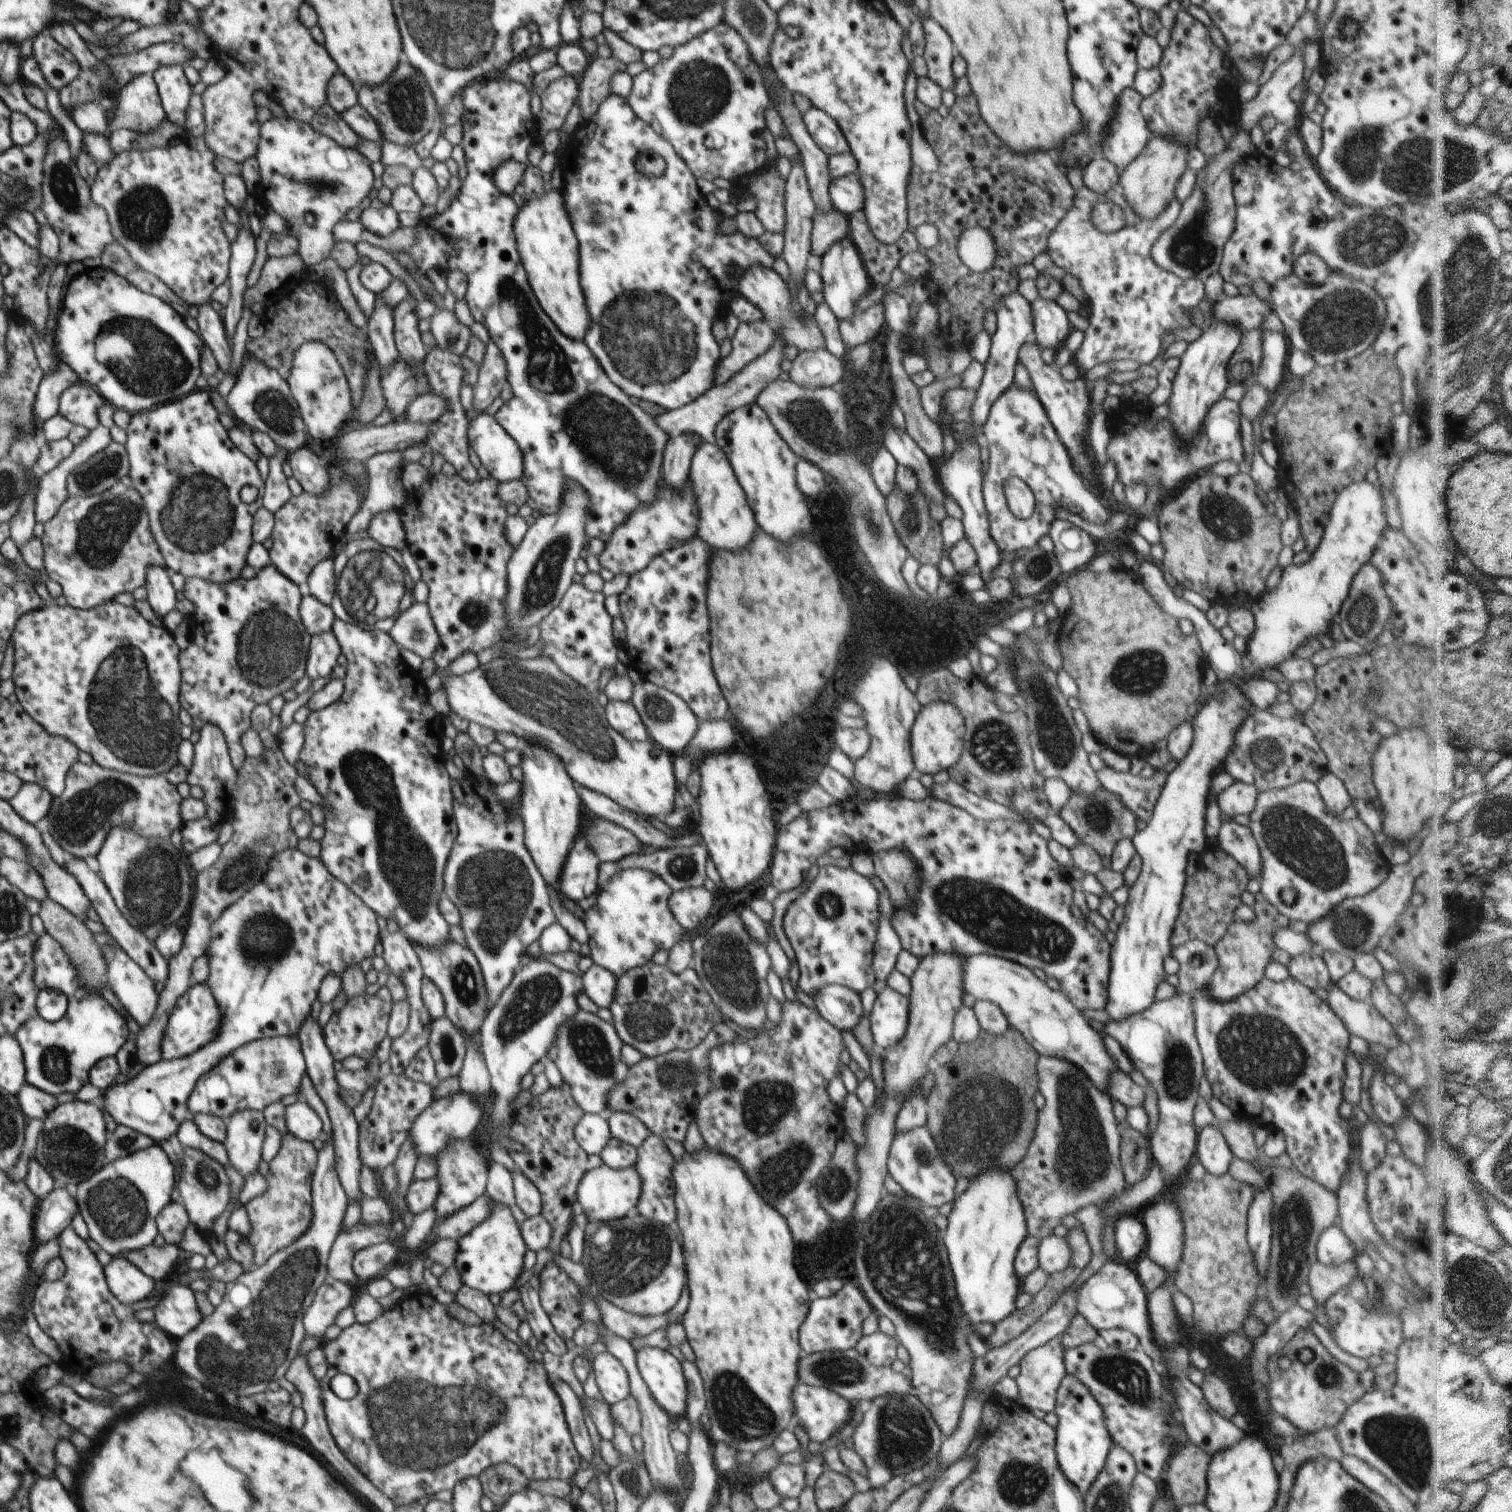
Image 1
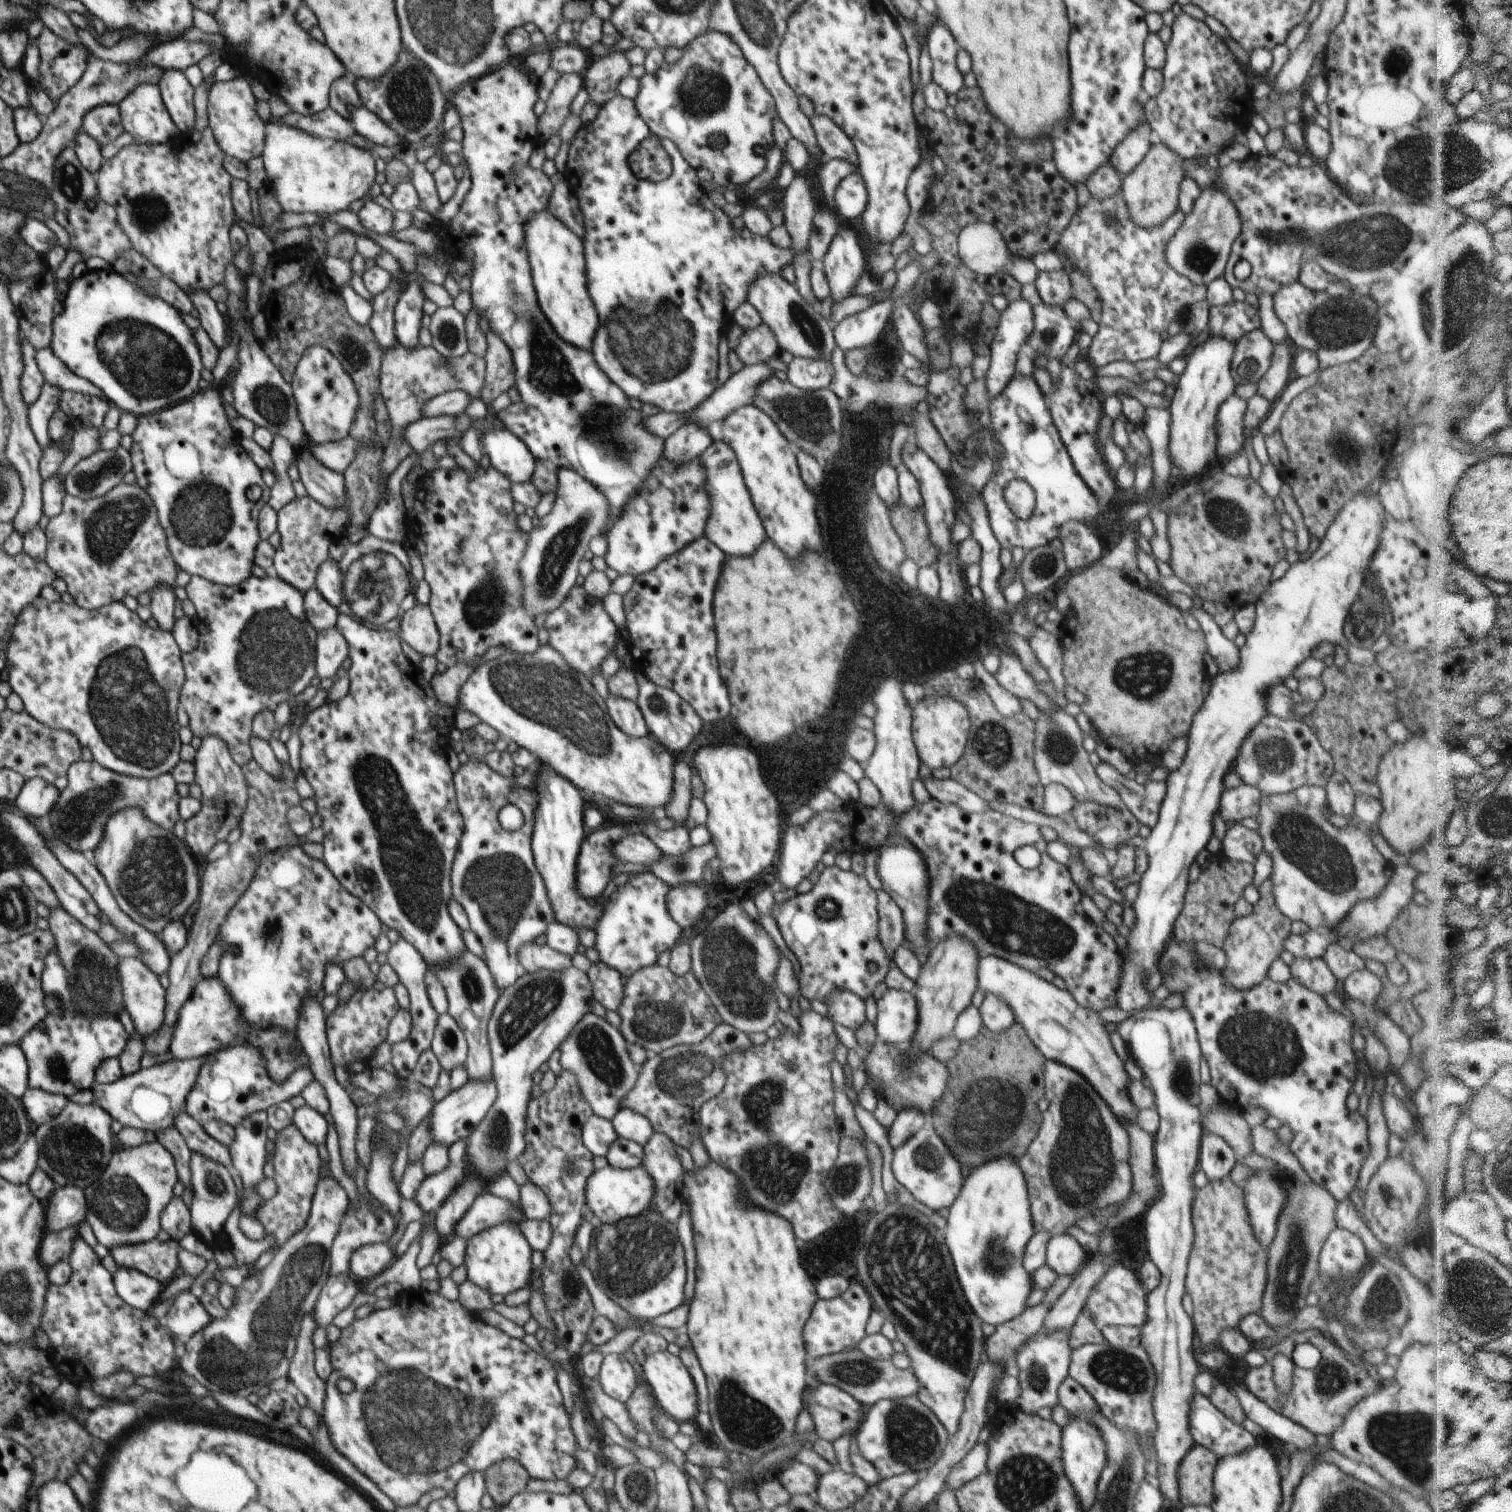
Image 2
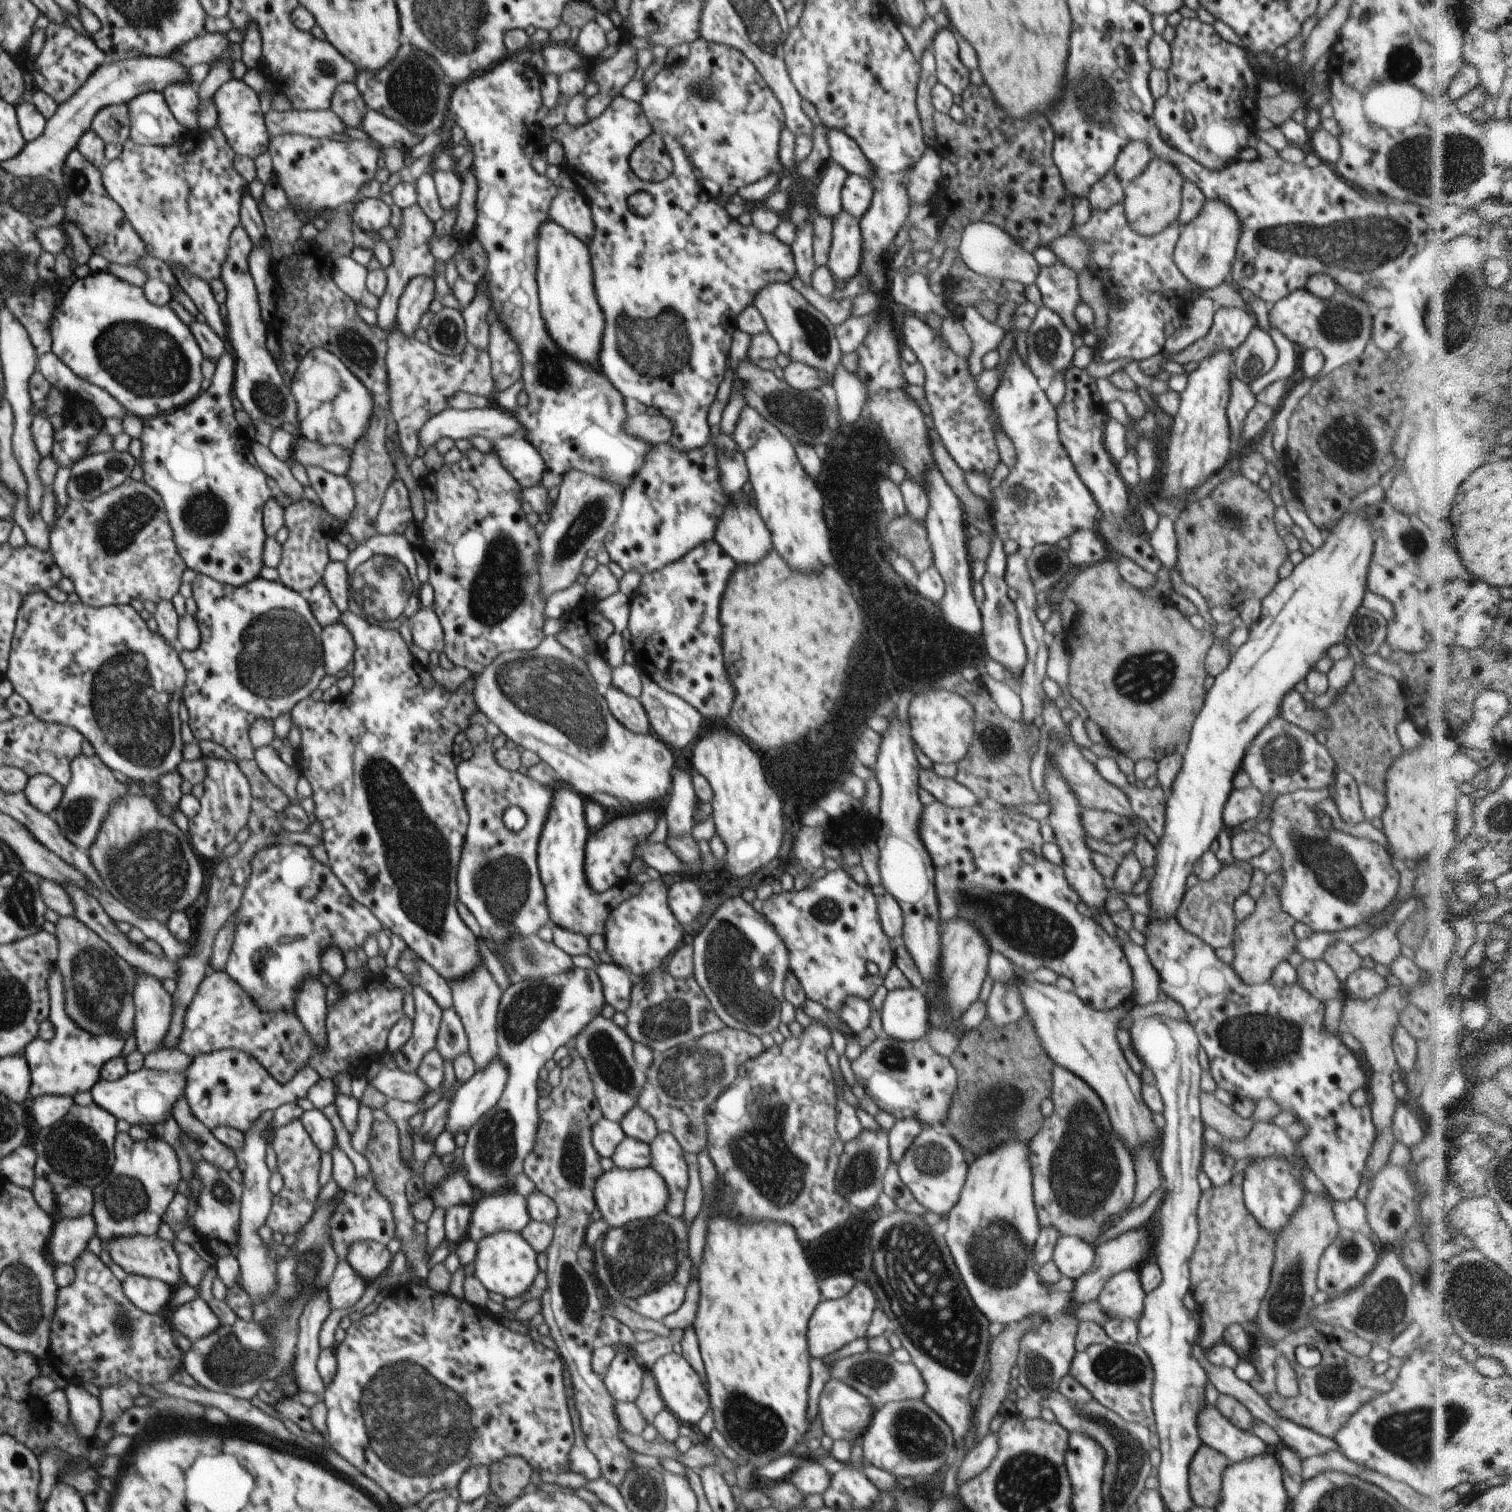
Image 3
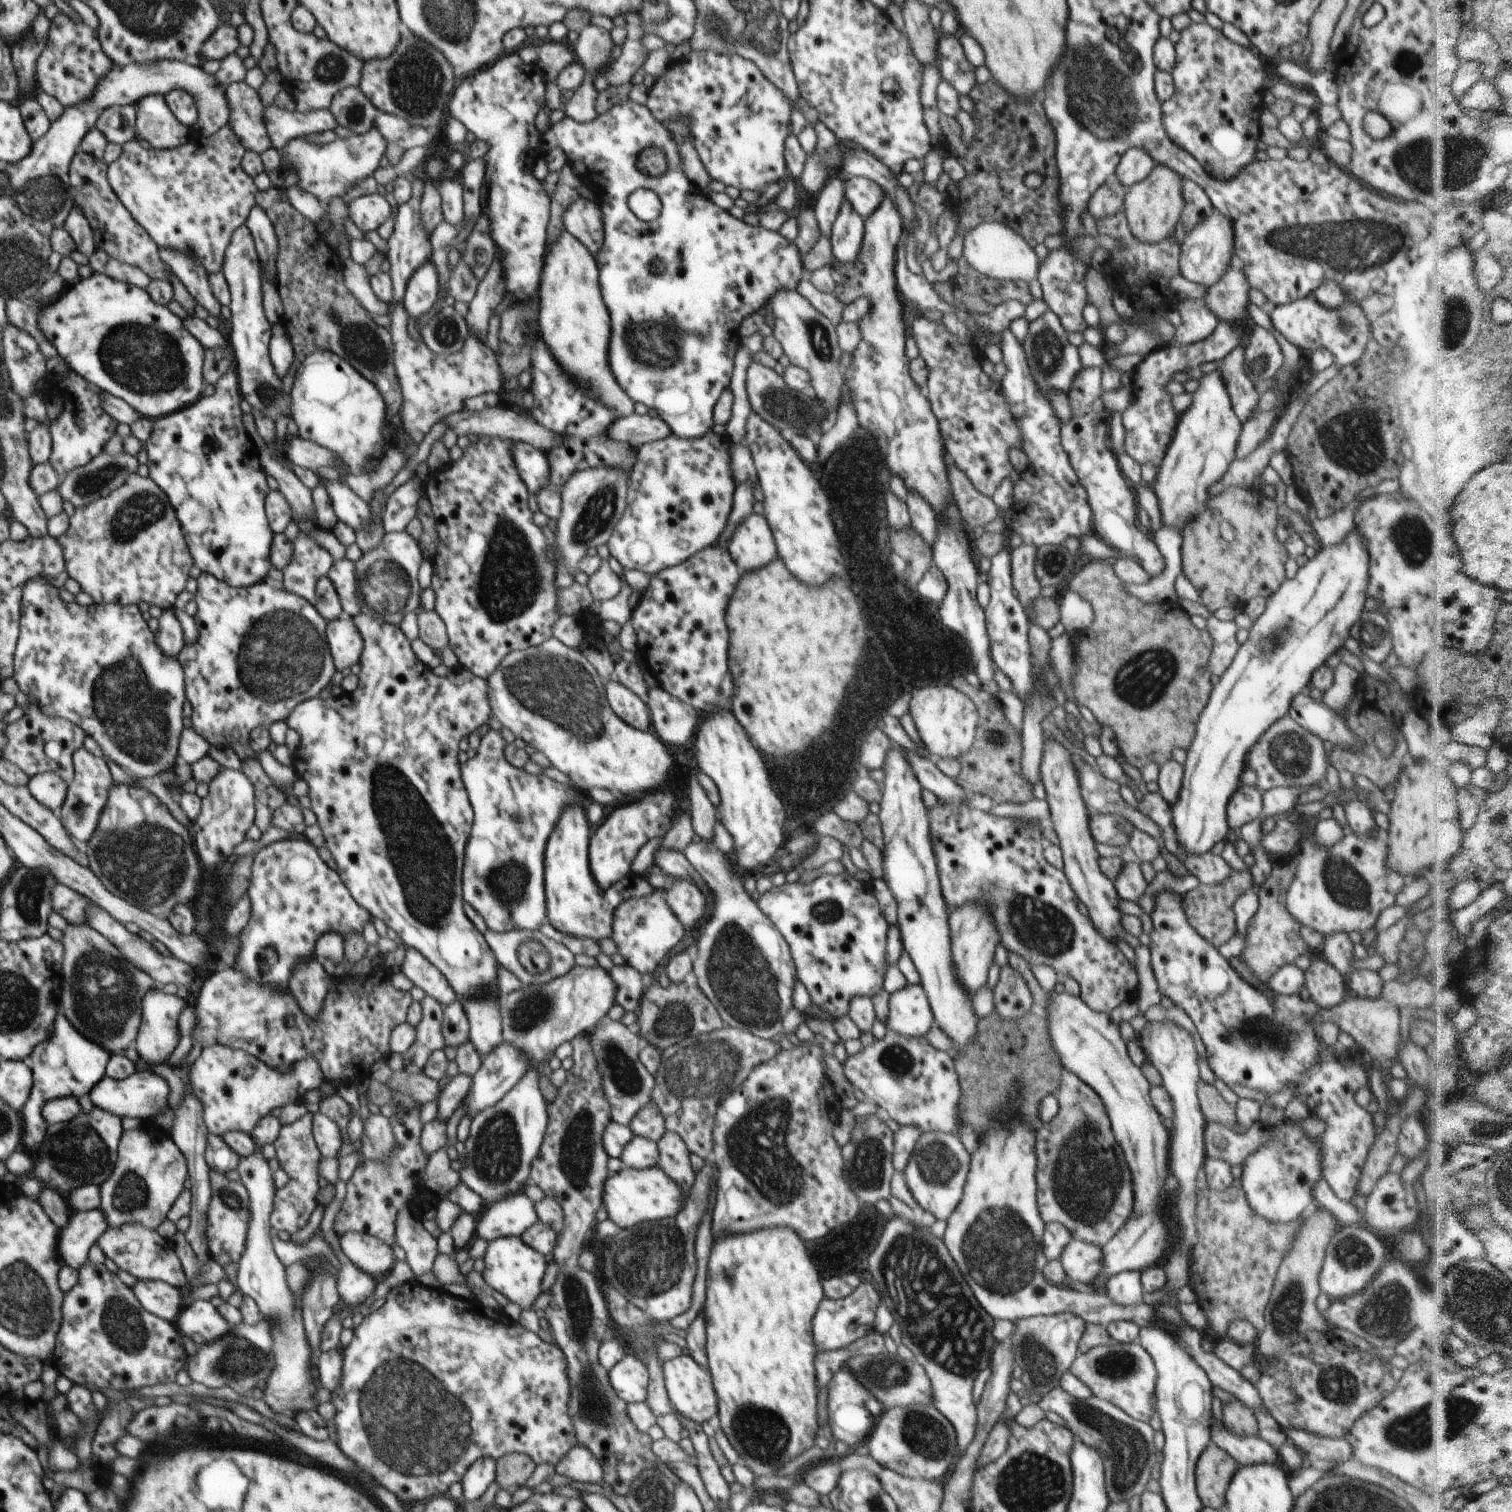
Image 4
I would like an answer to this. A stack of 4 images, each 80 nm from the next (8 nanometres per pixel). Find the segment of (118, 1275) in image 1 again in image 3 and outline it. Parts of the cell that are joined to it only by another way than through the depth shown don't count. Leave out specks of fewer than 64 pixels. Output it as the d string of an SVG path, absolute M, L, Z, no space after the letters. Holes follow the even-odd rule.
M128 1275L123 1282L123 1289L137 1307L153 1315L167 1314L170 1299L175 1292L167 1282L140 1275Z

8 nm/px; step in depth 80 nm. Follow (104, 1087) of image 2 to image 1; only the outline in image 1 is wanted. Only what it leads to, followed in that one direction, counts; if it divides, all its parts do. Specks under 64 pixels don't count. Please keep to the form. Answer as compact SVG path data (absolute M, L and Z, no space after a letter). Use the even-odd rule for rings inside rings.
M296 846L277 852L268 862L265 875L254 884L248 892L245 892L234 904L231 904L221 915L211 928L211 937L206 954L209 956L209 977L206 983L216 997L220 1010L223 1016L221 1017L221 1031L213 1038L210 1044L204 1045L198 1049L194 1054L183 1057L182 1059L166 1060L162 1058L158 1063L152 1063L145 1067L137 1075L128 1078L126 1082L121 1084L114 1084L108 1087L103 1094L104 1110L114 1118L118 1125L124 1125L136 1132L149 1136L155 1143L161 1140L170 1138L173 1134L178 1132L182 1122L192 1118L192 1114L188 1108L187 1102L191 1096L191 1092L195 1090L196 1081L205 1072L211 1071L221 1060L226 1056L232 1054L239 1046L255 1041L256 1039L274 1038L279 1036L297 1036L301 1024L310 1016L312 1004L319 996L319 988L321 982L330 973L340 975L344 972L346 967L358 965L364 958L374 956L374 946L380 939L380 932L378 931L378 923L376 920L376 913L364 901L356 896L347 886L346 883L340 882L332 873L326 868L326 865L317 858L306 856Z

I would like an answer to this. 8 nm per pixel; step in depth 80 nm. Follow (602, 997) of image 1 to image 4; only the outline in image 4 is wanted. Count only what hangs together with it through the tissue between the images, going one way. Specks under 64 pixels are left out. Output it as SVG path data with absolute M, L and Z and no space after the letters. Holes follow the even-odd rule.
M615 965L608 971L617 986L617 1002L626 1012L637 1012L645 993L642 973L630 965Z

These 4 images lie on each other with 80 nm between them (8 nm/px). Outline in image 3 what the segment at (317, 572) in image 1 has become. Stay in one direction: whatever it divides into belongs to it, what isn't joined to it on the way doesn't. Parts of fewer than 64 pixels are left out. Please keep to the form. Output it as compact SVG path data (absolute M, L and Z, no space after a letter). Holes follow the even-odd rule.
M330 561L325 568L322 582L328 589L329 595L336 603L342 613L350 608L352 600L352 589L350 585L351 576L347 571L345 562Z

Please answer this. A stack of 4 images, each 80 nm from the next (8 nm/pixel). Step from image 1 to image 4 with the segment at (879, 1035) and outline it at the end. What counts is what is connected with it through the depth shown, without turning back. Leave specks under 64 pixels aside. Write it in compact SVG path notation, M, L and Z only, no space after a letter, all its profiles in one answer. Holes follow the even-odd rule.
M906 985L890 996L887 1028L909 1037L926 1036L934 1020L922 985Z

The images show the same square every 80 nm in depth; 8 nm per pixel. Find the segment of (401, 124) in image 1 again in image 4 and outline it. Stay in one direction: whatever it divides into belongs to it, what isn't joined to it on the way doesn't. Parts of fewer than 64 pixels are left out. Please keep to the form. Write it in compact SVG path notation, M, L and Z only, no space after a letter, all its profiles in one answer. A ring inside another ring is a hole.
M408 32L401 35L395 51L383 59L367 60L359 84L366 98L378 112L395 114L405 118L411 125L438 130L451 95L457 86L452 65L440 50L420 36Z

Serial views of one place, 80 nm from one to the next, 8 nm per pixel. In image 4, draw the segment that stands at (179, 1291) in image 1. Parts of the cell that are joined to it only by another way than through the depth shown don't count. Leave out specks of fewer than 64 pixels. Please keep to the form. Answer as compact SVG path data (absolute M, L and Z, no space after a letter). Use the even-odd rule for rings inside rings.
M188 1301L176 1323L184 1336L192 1338L197 1346L207 1345L231 1332L231 1326L210 1301Z

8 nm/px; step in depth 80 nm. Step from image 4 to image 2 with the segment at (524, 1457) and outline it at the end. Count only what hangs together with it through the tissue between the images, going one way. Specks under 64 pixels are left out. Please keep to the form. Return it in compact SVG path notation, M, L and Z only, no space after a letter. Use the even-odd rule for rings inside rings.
M504 1459L492 1464L484 1471L487 1490L499 1509L512 1500L513 1496L526 1490L530 1478L520 1461Z

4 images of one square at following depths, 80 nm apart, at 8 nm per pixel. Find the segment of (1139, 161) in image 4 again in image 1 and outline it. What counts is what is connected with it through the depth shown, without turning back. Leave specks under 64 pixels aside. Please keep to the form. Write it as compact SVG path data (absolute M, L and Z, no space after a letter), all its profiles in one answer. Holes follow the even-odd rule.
M1130 87L1122 91L1117 101L1117 112L1109 124L1109 134L1104 138L1101 152L1112 164L1120 170L1124 170L1143 150L1152 137L1152 131L1148 128L1147 120L1144 120L1141 111L1143 96Z

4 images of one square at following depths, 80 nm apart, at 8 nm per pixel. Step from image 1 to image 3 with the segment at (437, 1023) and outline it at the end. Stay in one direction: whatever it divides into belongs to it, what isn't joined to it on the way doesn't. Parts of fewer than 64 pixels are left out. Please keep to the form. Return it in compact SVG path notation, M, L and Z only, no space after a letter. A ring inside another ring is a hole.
M454 1007L443 1010L435 1048L443 1059L450 1060L469 1050L469 1040L461 1016Z

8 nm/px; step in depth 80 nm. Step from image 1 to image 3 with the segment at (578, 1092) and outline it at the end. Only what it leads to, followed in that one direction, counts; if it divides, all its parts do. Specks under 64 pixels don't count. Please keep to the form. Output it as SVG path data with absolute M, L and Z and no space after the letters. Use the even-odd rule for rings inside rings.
M600 1014L575 1036L574 1044L569 1046L585 1060L604 1118L617 1123L631 1108L637 1106L637 1097L647 1083L647 1071L639 1066L633 1055L634 1043L625 1028Z

